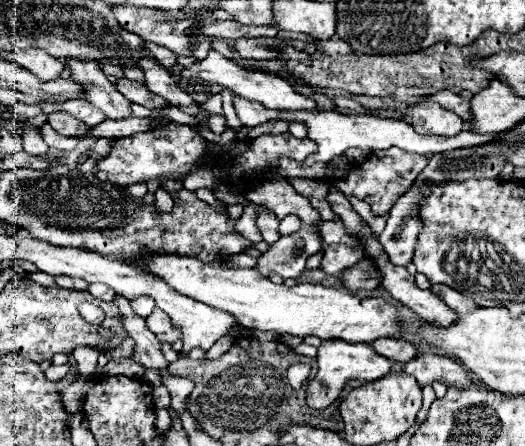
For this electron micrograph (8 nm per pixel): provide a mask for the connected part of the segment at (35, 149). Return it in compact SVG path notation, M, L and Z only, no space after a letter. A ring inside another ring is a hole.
M18 120L22 126L22 140L24 140L24 150L34 156L44 156L48 152L48 145L44 142L36 126L32 126L26 120Z

